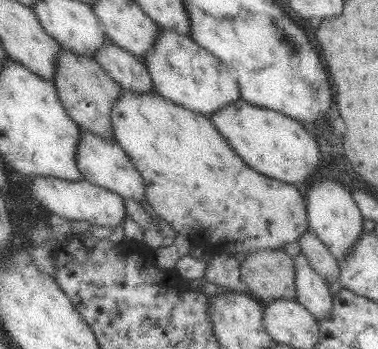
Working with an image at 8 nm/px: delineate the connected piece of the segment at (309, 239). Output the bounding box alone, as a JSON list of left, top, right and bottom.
[298,229,340,285]

